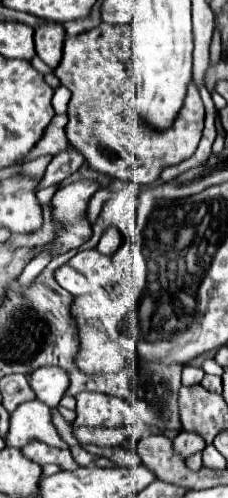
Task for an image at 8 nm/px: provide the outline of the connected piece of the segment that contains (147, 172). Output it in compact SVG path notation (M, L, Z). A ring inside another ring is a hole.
M99 24L97 28L77 34L77 36L67 36L65 38L65 48L63 48L63 58L59 66L55 68L55 76L61 80L65 88L71 90L71 100L69 100L69 122L65 126L65 134L71 142L73 148L77 148L87 164L103 174L109 174L113 178L127 178L139 186L151 184L157 180L159 172L165 166L179 164L197 150L197 144L201 140L201 130L203 130L203 102L197 92L195 80L189 82L189 90L185 96L185 102L173 120L169 128L153 128L149 126L139 114L133 110L133 80L129 78L129 58L131 58L131 26L129 24Z

